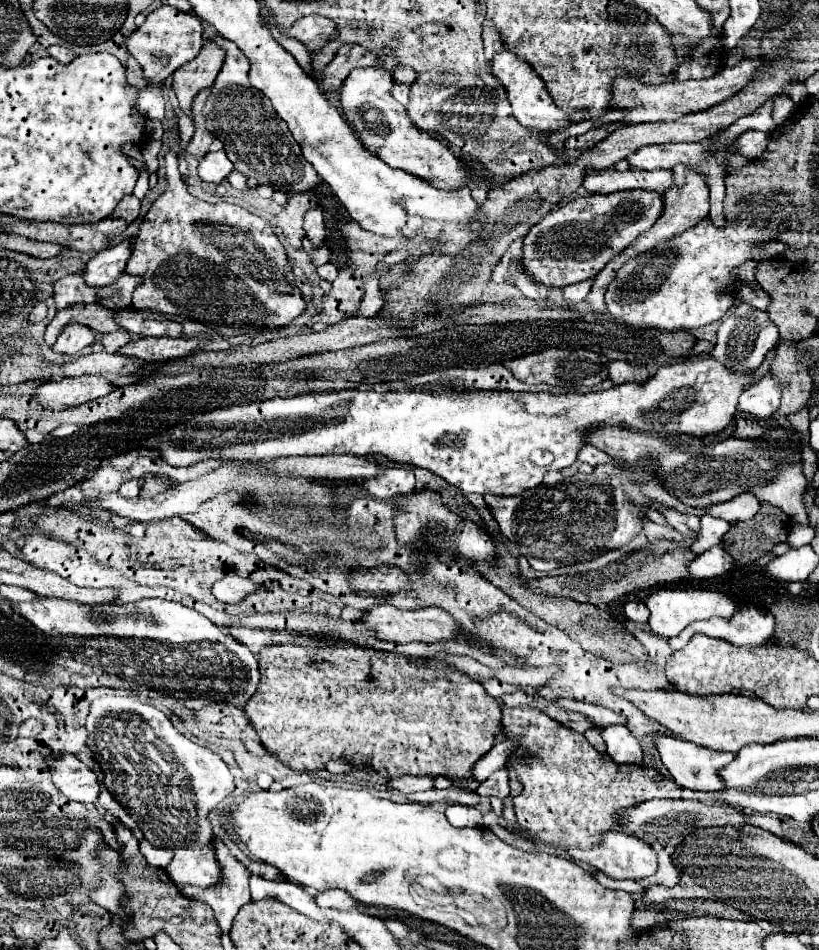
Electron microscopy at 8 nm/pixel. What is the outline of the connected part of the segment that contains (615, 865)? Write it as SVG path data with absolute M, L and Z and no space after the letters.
M606 831L606 833L602 833L602 839L596 847L592 847L592 849L566 849L566 853L570 855L570 859L580 861L580 863L588 863L594 869L604 871L612 879L644 879L644 877L654 875L658 869L656 851L650 845L646 845L644 841L640 841L638 837L622 833L622 831Z

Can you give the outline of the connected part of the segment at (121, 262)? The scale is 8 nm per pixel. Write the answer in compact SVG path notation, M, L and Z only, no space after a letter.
M122 241L110 249L100 251L94 255L84 269L84 281L90 287L104 287L112 285L126 267L126 261L132 255L132 241Z

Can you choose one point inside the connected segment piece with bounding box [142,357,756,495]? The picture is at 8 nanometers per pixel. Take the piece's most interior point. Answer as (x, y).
(503, 442)

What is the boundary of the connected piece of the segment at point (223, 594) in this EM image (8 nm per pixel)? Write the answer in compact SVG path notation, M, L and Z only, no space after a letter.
M228 575L228 577L224 577L224 579L220 579L220 581L214 583L212 593L214 593L214 597L216 597L218 601L222 601L222 603L238 603L238 601L242 601L248 593L256 591L258 587L260 587L260 585L256 585L256 583L248 581L248 579L242 579L242 577L238 577L238 575Z

